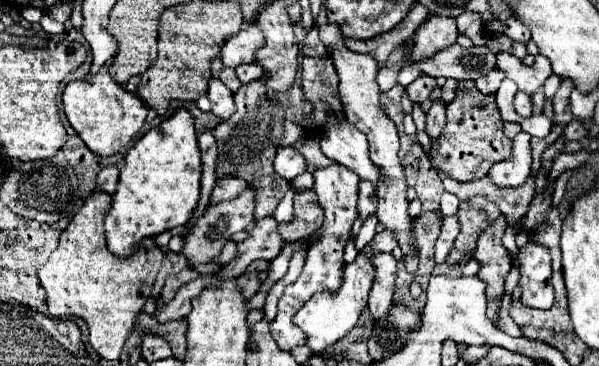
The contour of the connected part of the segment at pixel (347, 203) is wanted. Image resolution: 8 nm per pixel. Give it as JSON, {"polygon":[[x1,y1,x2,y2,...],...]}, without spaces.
{"polygon":[[332,164,326,168,318,168,314,174,314,192,318,196,320,206,324,208,324,224,320,228,320,240,312,242,308,248,308,256,306,256,306,264,302,268,302,274,298,276,296,282,288,284,284,288,284,294,278,300,278,314,276,318,270,322,270,330,272,330,272,338,276,340,276,344,282,350,292,350,298,344,304,344,304,334,302,330,292,322,292,314,314,294,314,292,322,292,322,290,338,290,340,282,342,282,342,252,346,246,346,240,350,238,350,230,354,224,354,218,358,214,356,204,358,204,358,184,360,178,340,166,340,164]]}

